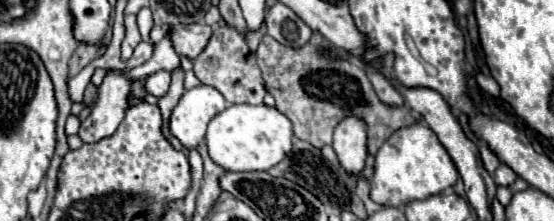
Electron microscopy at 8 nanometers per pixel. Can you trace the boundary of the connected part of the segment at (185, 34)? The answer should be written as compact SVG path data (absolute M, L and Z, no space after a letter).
M178 24L172 30L172 42L178 56L188 56L194 60L212 36L212 28L206 24Z

